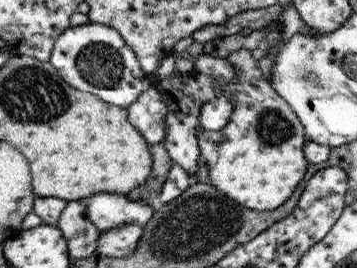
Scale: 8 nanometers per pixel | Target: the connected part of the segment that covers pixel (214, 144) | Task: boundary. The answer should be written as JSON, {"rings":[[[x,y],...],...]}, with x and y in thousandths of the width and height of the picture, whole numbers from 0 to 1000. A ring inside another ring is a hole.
{"rings":[[[667,183],[633,220],[653,235],[664,257],[664,295],[655,306],[647,302],[647,310],[633,310],[611,299],[608,287],[546,261],[521,276],[507,272],[518,310],[518,325],[507,336],[541,373],[566,381],[599,358],[639,351],[658,384],[644,451],[622,485],[585,489],[571,485],[566,474],[549,478],[563,563],[560,593],[577,608],[577,623],[585,631],[583,683],[594,687],[611,713],[630,720],[641,739],[658,743],[695,780],[723,787],[765,784],[818,735],[824,709],[846,687],[852,649],[868,612],[852,571],[860,519],[854,515],[849,470],[838,437],[801,384],[801,373],[773,347],[756,302],[739,287],[697,183]]]}

